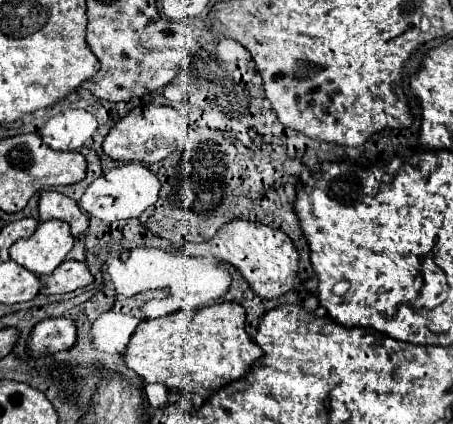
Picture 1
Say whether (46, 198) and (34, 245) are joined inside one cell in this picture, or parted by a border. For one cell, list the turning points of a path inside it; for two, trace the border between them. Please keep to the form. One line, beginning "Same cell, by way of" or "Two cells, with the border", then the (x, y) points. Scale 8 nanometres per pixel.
Two cells, with the border (38, 223), (47, 222), (47, 220), (52, 219), (64, 220), (70, 226), (71, 234), (74, 237)

